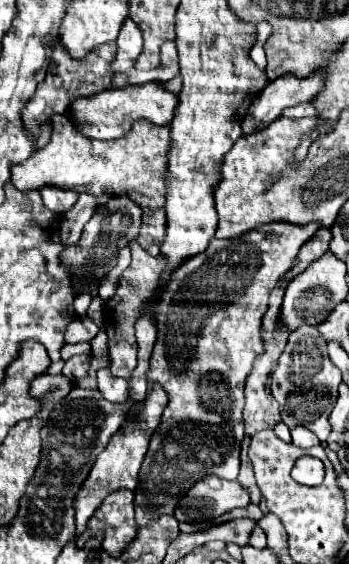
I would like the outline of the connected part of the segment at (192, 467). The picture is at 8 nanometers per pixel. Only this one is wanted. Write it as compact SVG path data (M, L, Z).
M270 222L230 240L212 238L206 252L186 260L186 264L174 270L170 284L160 292L160 300L152 302L158 316L158 340L150 358L148 380L150 384L164 384L170 408L166 406L142 464L136 504L154 504L154 520L162 514L174 514L182 490L190 488L208 474L236 480L240 470L240 442L244 438L244 380L252 370L256 354L262 352L260 326L262 316L268 310L268 296L284 272L290 270L300 246L310 240L318 228L318 222L310 222L306 226Z

